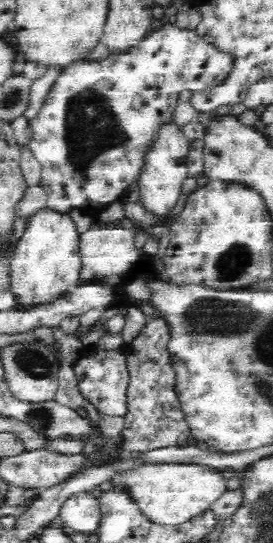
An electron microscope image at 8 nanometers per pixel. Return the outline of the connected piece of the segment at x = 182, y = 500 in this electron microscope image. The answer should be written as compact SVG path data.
M162 463L143 465L125 475L117 475L111 482L123 482L129 486L139 508L147 518L158 524L180 524L209 509L225 491L227 479L219 468L200 463Z

